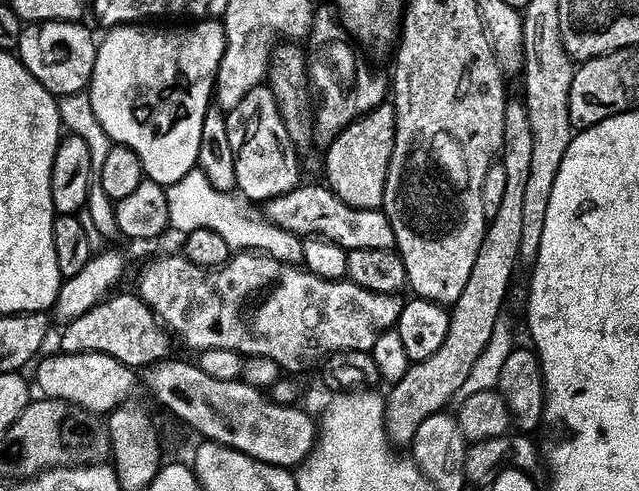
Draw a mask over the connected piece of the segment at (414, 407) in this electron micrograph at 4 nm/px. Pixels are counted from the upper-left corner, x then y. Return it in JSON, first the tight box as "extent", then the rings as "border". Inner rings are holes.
{"extent":[385,101,533,448],"border":[[[513,101],[505,104],[505,145],[503,148],[503,164],[507,173],[507,189],[504,190],[503,202],[499,206],[499,213],[488,220],[483,237],[483,247],[479,249],[479,257],[475,260],[475,269],[471,269],[471,277],[467,281],[467,289],[463,289],[463,297],[452,304],[449,317],[449,332],[447,341],[435,353],[435,357],[427,357],[427,361],[414,363],[410,366],[406,376],[398,383],[392,384],[390,395],[385,404],[385,427],[389,430],[389,438],[398,448],[408,448],[415,441],[415,433],[419,433],[419,425],[427,421],[427,417],[440,415],[453,398],[460,396],[467,385],[467,377],[475,369],[479,357],[487,349],[487,345],[494,331],[499,325],[497,317],[503,307],[505,297],[509,291],[509,282],[513,279],[517,267],[521,263],[521,246],[523,245],[523,208],[527,181],[531,174],[531,160],[533,142],[531,138],[531,121],[524,102]]]}

